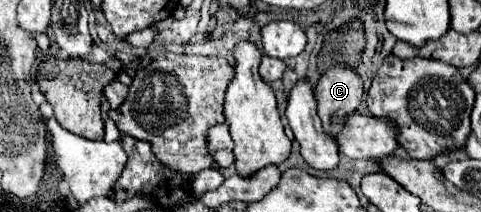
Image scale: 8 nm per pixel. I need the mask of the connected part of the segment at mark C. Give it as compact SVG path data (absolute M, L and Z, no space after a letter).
M329 69L315 87L315 99L319 103L317 113L323 123L323 131L329 137L337 137L349 115L353 115L363 99L363 83L351 69Z

